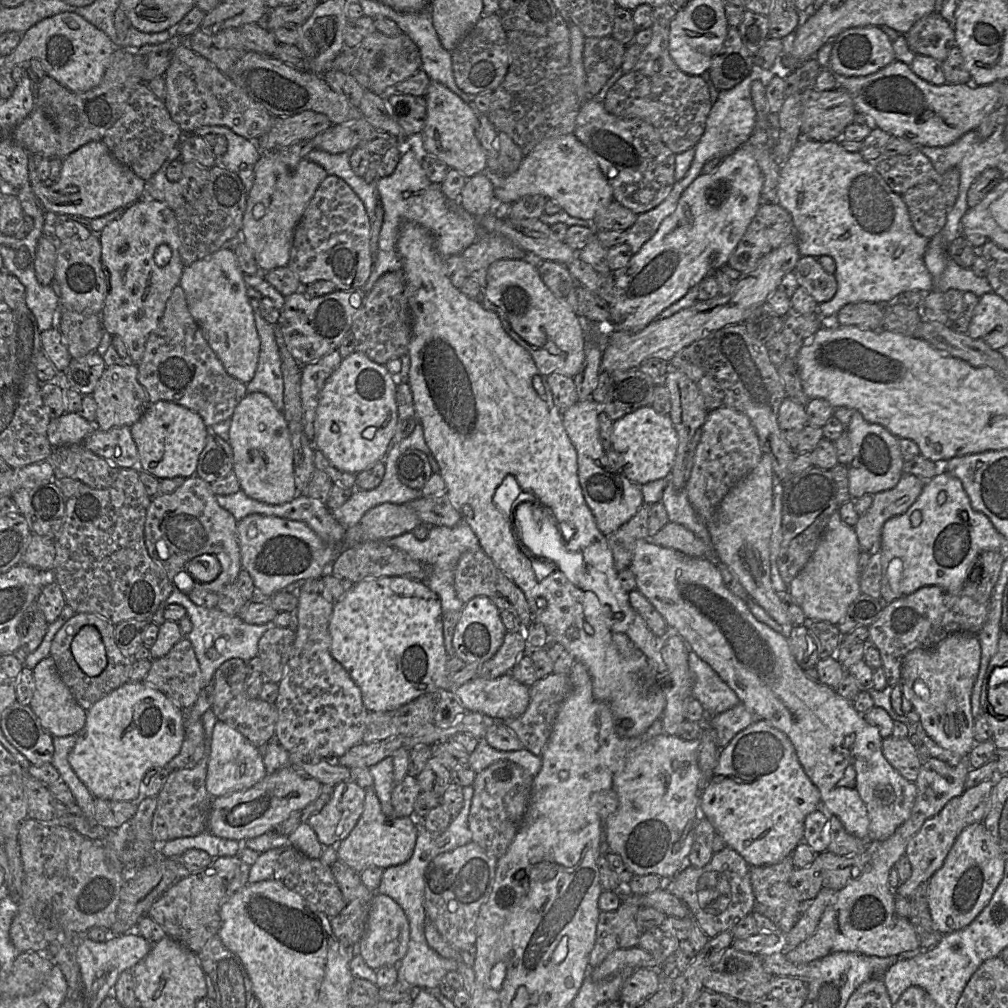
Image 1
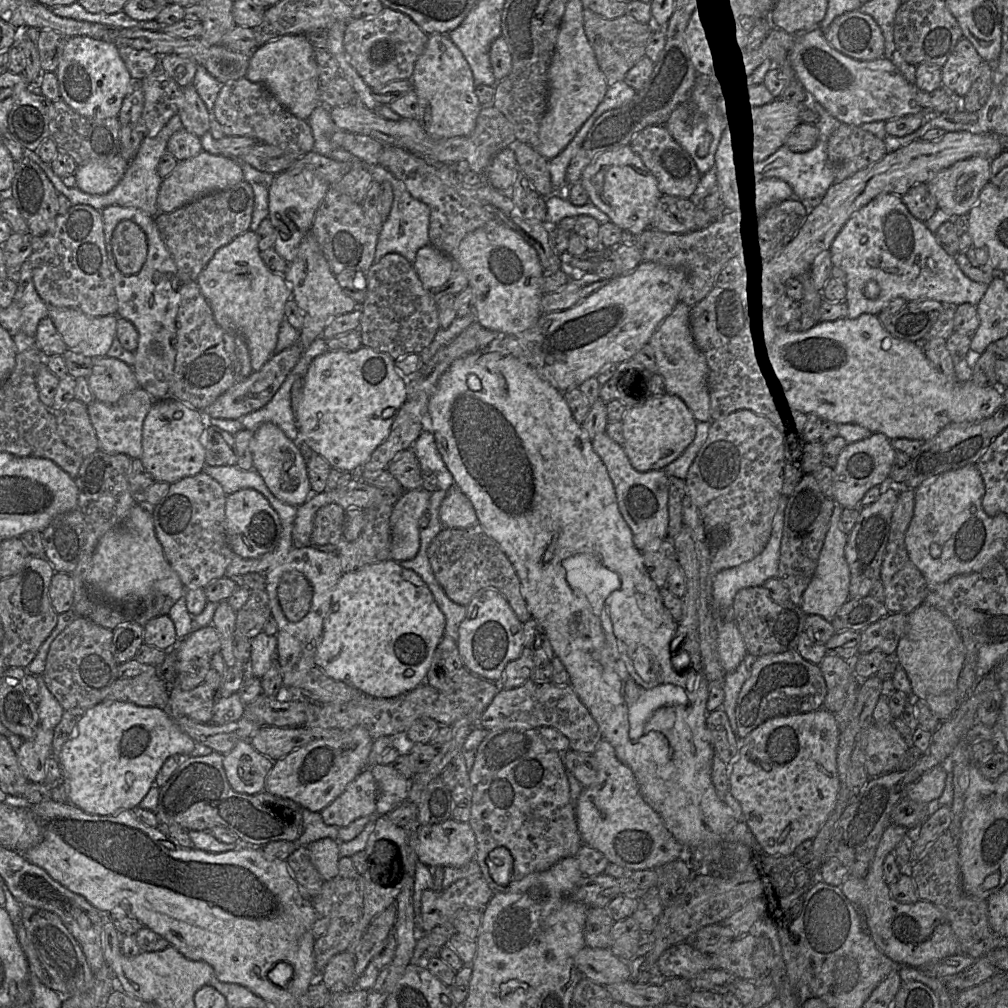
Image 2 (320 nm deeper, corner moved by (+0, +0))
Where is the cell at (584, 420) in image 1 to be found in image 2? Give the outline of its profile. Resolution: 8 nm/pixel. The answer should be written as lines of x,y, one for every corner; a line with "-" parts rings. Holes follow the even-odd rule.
605,433
596,435
591,444
606,467
613,484
619,511
631,529
633,543
639,551
655,550
667,538
668,531
668,476
663,470
645,473
635,471
620,444

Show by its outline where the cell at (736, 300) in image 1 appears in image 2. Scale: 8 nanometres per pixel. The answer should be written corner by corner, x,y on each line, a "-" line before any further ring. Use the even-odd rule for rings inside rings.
955,131
946,132
935,141
915,139
843,181
834,182
818,202
809,204
807,218
796,236
779,253
756,265
767,265
767,274
776,275
784,282
799,277
810,271
815,258
821,252
830,249
834,238
849,218
878,195
896,194
902,197
911,187
928,183
940,171
957,161
976,156
992,160
1003,150
1003,140
994,133

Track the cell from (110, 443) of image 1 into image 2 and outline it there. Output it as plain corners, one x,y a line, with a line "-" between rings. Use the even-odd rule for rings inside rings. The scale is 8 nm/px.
141,387
122,396
114,405
93,400
87,408
99,441
99,449
109,454
125,454
132,460
140,459
143,453
143,424
154,402
150,394

